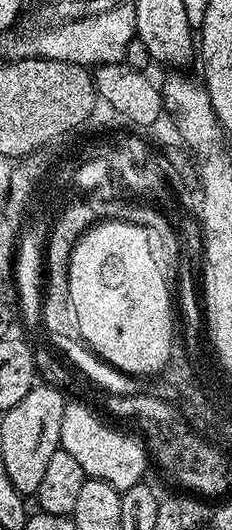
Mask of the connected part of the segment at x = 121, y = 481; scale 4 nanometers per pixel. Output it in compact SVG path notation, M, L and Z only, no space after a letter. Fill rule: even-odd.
M69 403L65 407L60 446L79 462L85 477L110 482L121 493L141 483L145 479L144 471L150 467L149 451L139 439L123 436L118 429L103 424L84 404Z

